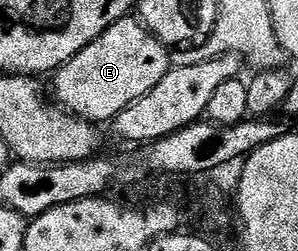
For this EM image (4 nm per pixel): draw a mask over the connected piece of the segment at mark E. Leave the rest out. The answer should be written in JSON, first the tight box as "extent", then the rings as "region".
{"extent":[55,20,170,123],"region":[[[139,20],[115,21],[94,43],[55,70],[55,100],[71,116],[93,123],[111,122],[162,80],[170,68],[170,53],[159,39],[149,33]]]}

